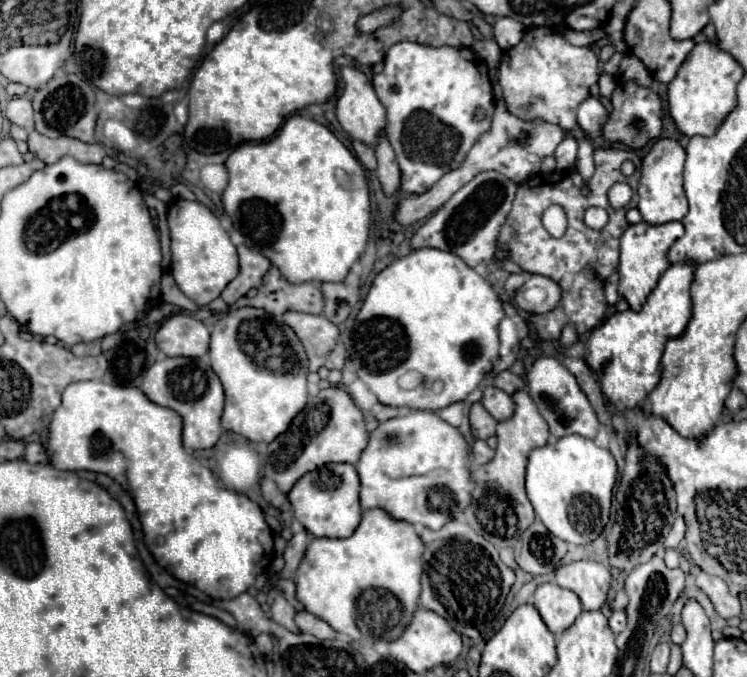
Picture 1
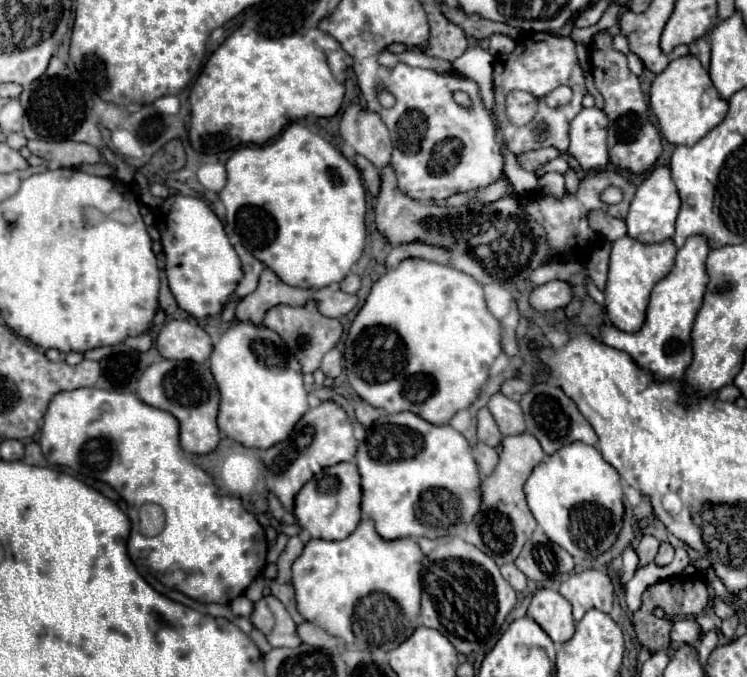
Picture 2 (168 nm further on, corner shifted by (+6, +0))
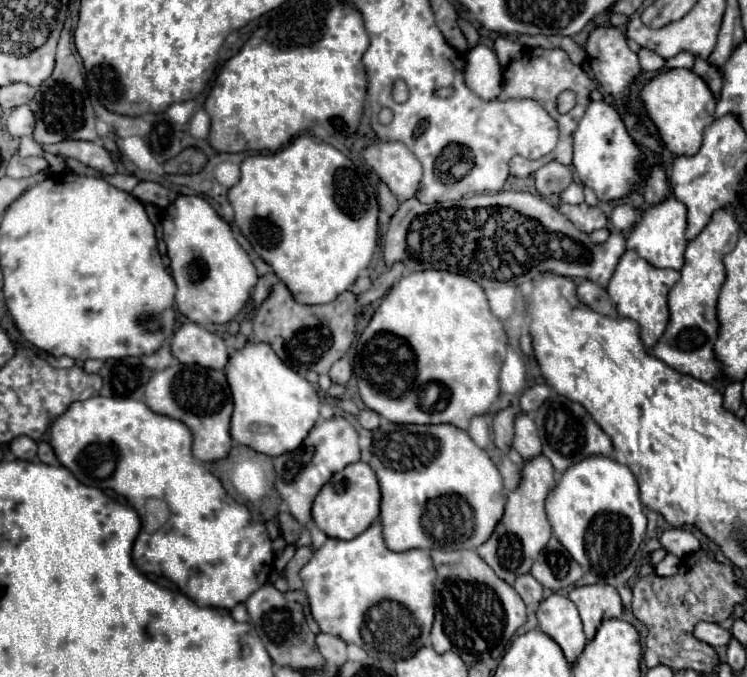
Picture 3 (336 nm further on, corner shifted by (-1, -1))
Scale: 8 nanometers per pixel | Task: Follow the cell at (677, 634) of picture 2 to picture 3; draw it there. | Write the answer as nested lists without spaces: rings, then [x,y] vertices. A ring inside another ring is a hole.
[[[701,621],[695,627],[695,637],[699,641],[705,641],[705,643],[713,645],[713,647],[719,647],[719,645],[727,645],[731,641],[731,631],[723,629],[717,623],[705,623],[705,621]]]

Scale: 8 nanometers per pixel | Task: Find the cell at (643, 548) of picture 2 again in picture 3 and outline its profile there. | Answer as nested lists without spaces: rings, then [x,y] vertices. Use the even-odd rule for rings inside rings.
[[[673,527],[673,529],[665,531],[661,535],[661,545],[663,545],[663,549],[667,549],[669,553],[673,553],[677,557],[685,557],[687,553],[695,553],[701,547],[697,537],[691,531],[681,529],[681,527]]]

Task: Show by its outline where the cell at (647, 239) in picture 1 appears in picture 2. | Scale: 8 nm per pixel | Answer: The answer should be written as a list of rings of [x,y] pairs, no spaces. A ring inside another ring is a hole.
[[[622,236],[616,242],[612,242],[610,272],[604,296],[606,296],[606,314],[614,326],[618,326],[624,332],[634,332],[642,326],[650,290],[658,280],[662,280],[670,272],[674,256],[676,256],[676,246],[672,238],[666,238],[664,242],[658,244],[642,244],[636,238]]]

